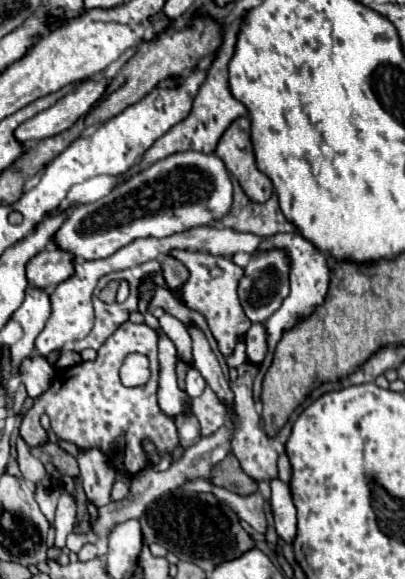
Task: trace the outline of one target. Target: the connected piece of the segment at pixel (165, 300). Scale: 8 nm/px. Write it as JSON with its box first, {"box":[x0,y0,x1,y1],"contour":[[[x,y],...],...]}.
{"box":[150,288,180,320],"contour":[[[164,288],[156,290],[156,294],[154,294],[152,302],[150,302],[150,308],[162,308],[166,314],[170,314],[170,316],[180,320],[180,302]]]}

